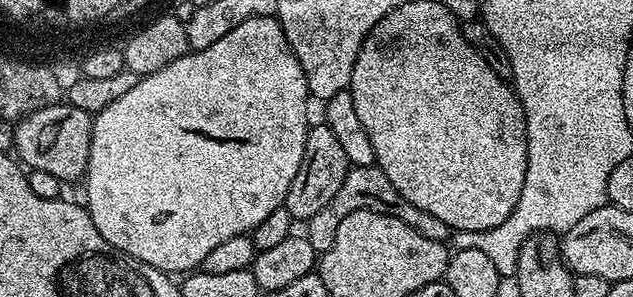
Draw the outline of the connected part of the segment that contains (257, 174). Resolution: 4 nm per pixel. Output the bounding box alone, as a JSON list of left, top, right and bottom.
[86,17,310,275]

